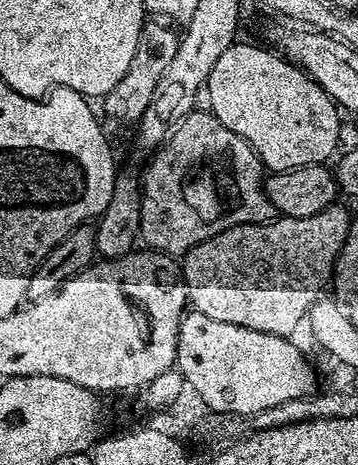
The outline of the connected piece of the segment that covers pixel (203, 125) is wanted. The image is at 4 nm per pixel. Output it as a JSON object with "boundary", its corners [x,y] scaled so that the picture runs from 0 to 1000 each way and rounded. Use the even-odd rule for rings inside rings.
{"boundary":[[[545,234],[483,275],[464,303],[427,327],[419,359],[391,374],[394,518],[422,538],[450,538],[478,551],[514,551],[547,525],[598,512],[651,486],[760,477],[771,467],[765,441],[743,419],[737,359],[715,325],[682,299],[659,292],[659,284],[626,275],[598,245],[564,237]]]}

